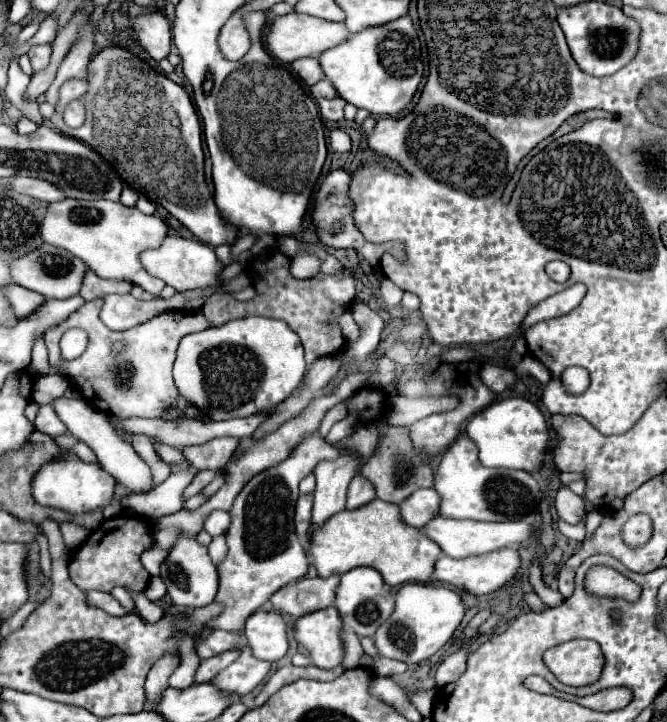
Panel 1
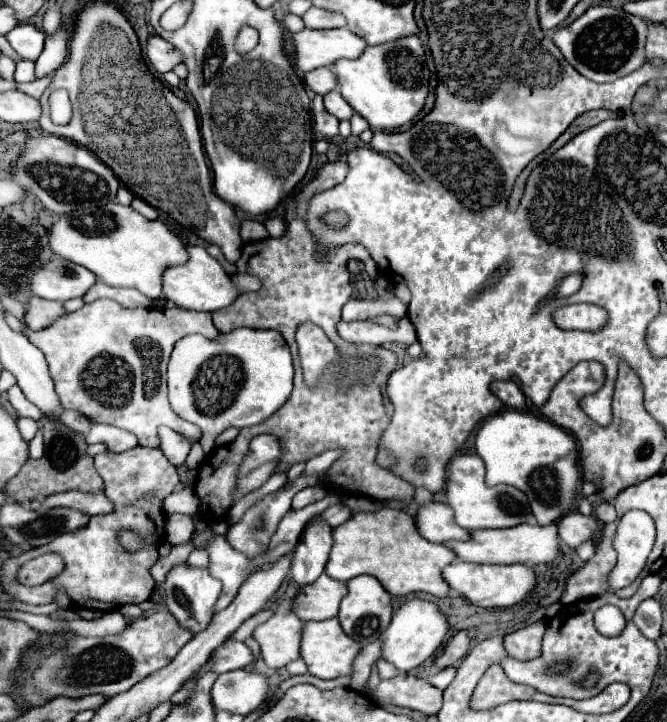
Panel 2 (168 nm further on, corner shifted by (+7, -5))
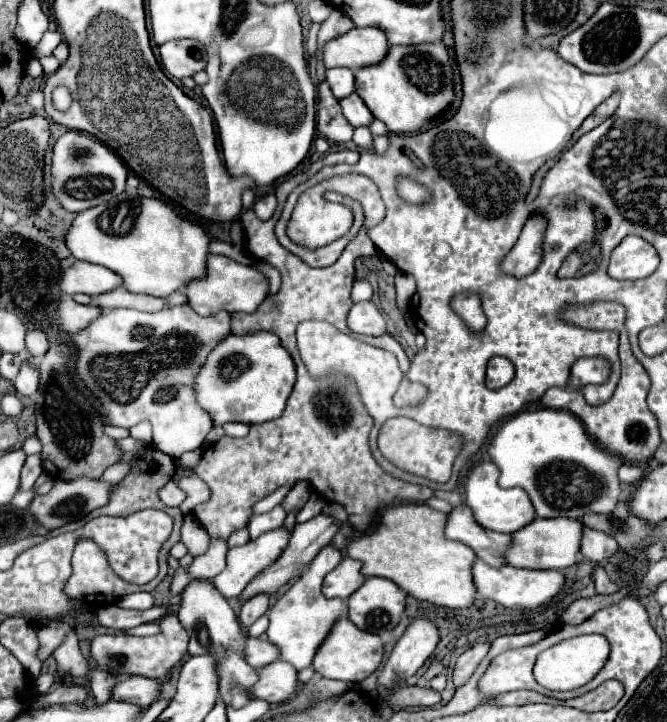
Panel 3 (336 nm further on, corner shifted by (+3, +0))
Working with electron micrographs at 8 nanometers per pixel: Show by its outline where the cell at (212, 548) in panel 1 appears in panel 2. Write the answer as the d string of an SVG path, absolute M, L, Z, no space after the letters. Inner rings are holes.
M228 641L220 649L216 649L214 657L210 659L210 667L214 673L224 673L232 669L246 669L254 663L252 651L240 641Z

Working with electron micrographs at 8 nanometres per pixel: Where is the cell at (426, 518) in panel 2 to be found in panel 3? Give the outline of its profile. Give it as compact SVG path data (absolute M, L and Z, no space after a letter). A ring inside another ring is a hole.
M466 504L454 506L448 514L444 536L448 540L458 540L466 546L470 546L480 560L484 560L490 566L502 566L506 564L502 554L506 546L510 544L508 534L492 532L488 528L480 528L476 520L472 520L472 510Z

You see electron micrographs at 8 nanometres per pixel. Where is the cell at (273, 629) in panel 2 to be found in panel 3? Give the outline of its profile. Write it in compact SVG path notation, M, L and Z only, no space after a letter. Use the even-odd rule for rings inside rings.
M332 544L322 548L318 552L318 556L310 562L308 570L294 582L294 586L286 594L282 594L278 598L278 602L268 612L270 626L266 630L266 636L272 644L276 644L280 648L280 658L284 662L292 664L296 670L302 670L312 664L312 658L314 658L318 646L322 644L322 640L326 638L328 630L332 628L336 618L342 612L346 612L346 602L328 600L328 598L324 598L324 594L320 590L326 572L334 570L340 562L342 562L342 554Z

